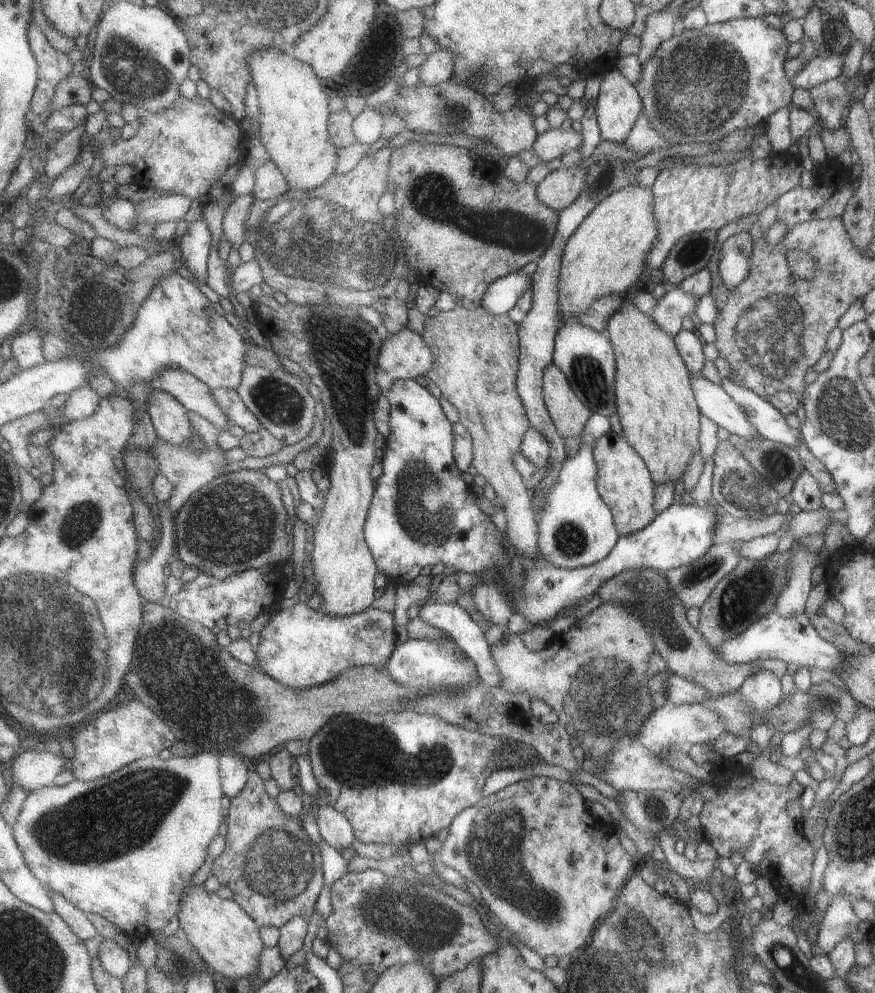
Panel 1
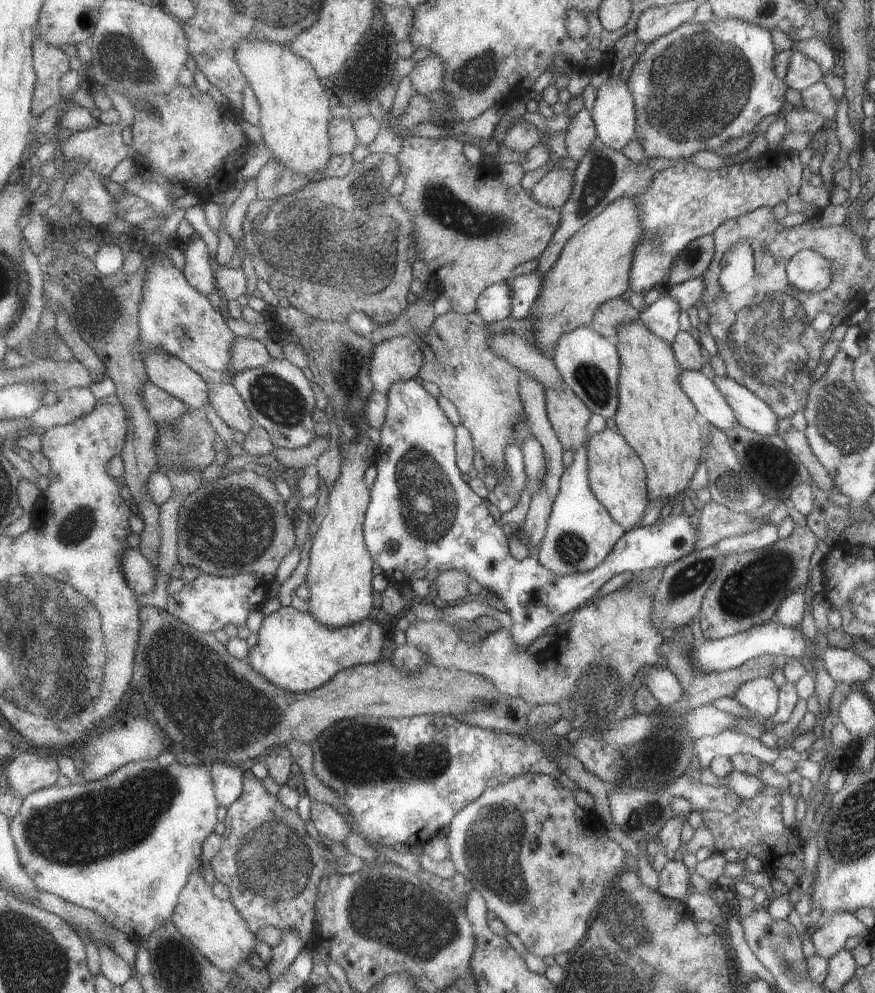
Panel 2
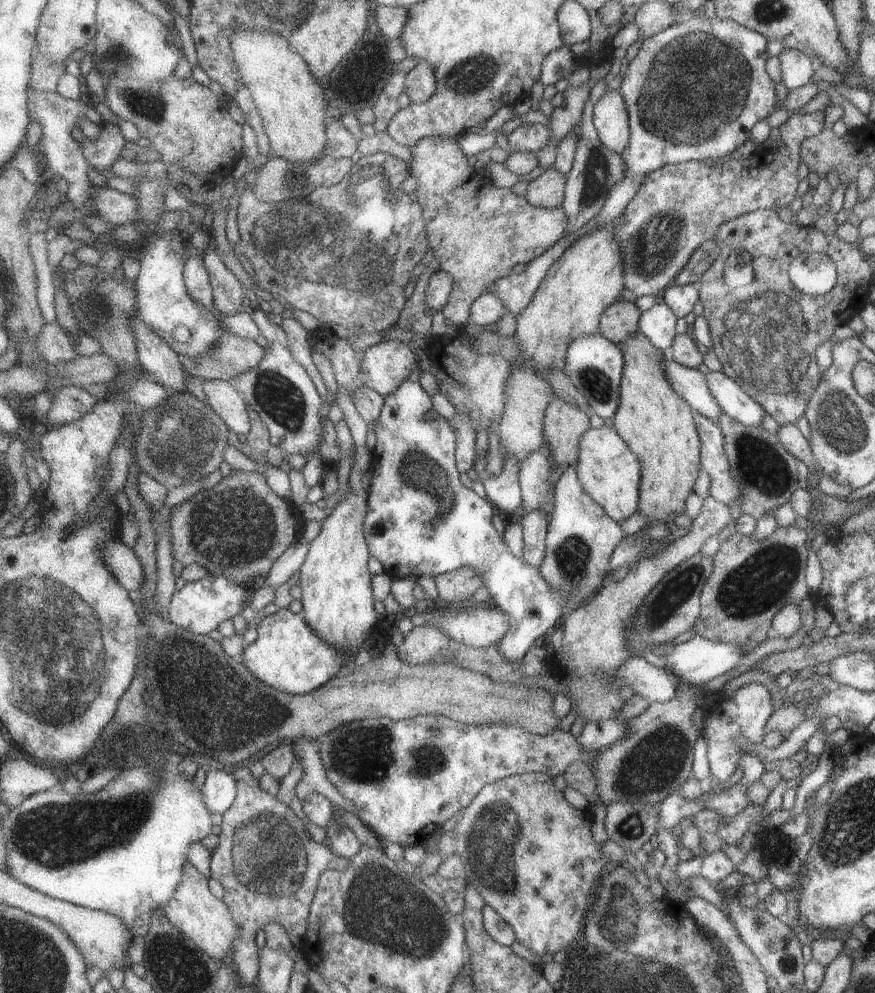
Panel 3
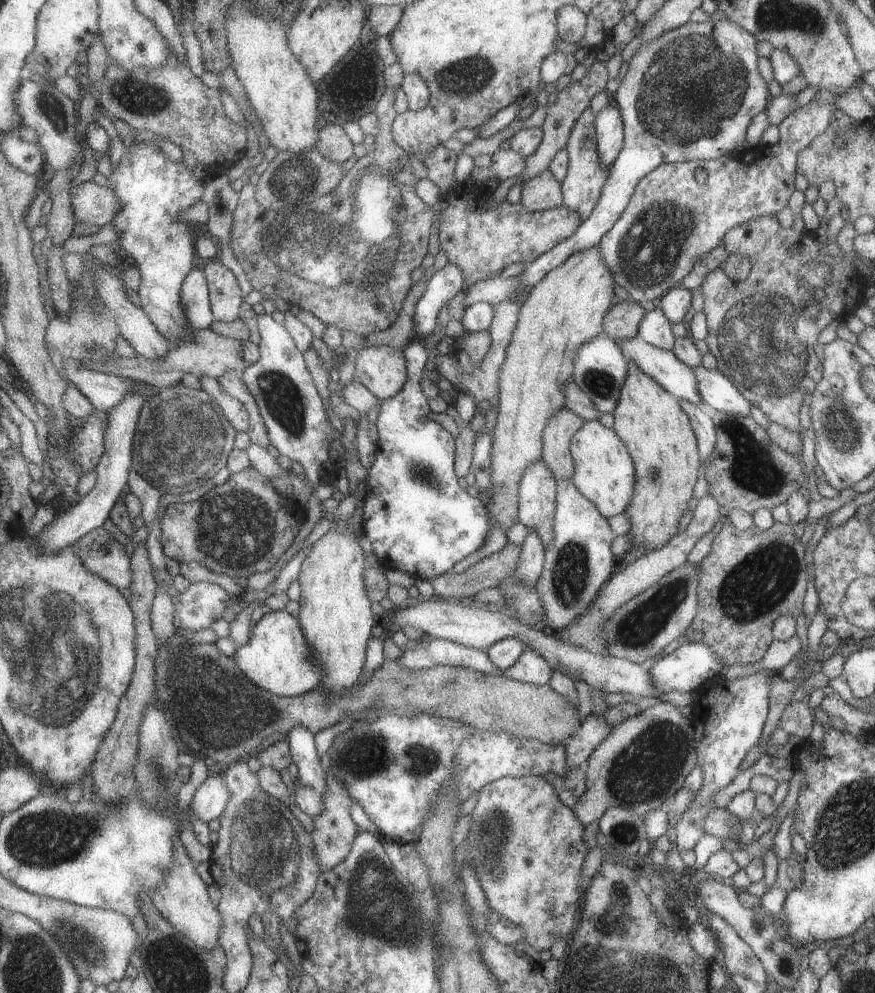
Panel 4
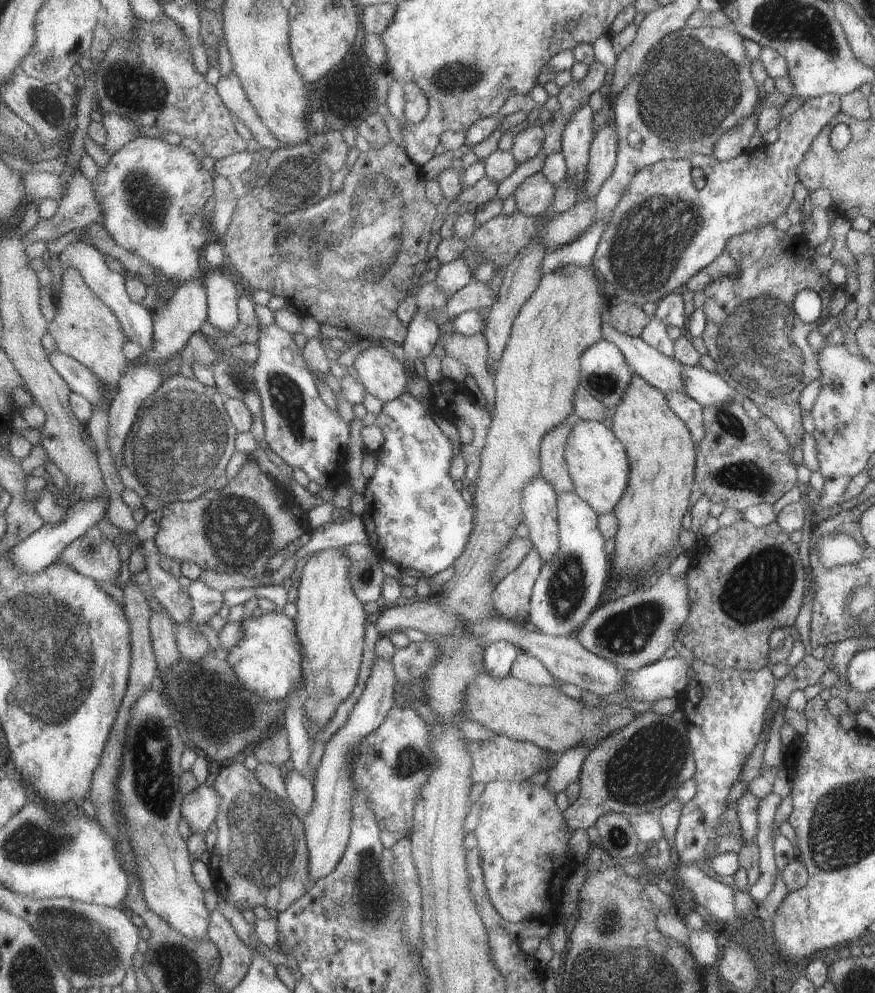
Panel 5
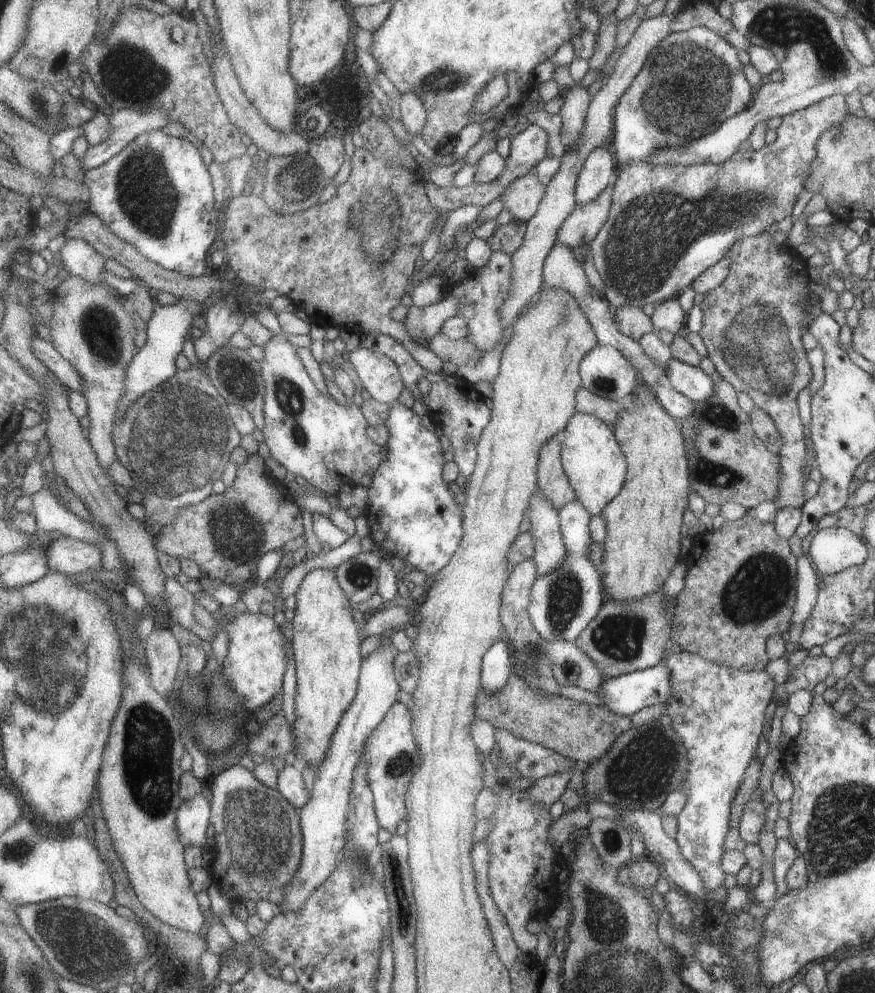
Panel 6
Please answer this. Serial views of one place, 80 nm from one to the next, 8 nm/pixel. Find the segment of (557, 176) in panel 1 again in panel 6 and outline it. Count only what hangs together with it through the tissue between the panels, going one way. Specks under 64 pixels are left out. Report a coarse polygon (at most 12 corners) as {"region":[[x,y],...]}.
{"region":[[533,172],[515,178],[501,194],[513,220],[528,221],[545,194]]}

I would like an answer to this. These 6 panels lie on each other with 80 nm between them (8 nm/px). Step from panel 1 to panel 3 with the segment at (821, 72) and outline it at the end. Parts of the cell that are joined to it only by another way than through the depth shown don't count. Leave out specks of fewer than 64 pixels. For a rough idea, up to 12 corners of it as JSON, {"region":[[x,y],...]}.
{"region":[[784,48],[780,81],[788,91],[805,85],[815,71],[801,51]]}

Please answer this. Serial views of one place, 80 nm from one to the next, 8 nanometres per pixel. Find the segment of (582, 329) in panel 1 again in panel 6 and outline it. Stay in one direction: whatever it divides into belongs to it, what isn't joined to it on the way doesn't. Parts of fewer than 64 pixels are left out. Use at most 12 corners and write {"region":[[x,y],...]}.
{"region":[[596,345],[578,367],[581,387],[627,401],[638,382],[633,366]]}

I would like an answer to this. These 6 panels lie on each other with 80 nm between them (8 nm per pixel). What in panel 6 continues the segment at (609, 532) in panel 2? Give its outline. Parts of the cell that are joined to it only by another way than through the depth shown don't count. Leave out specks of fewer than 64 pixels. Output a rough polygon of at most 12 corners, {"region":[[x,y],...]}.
{"region":[[557,510],[567,558],[535,578],[542,640],[574,642],[605,598],[588,555],[591,514]]}

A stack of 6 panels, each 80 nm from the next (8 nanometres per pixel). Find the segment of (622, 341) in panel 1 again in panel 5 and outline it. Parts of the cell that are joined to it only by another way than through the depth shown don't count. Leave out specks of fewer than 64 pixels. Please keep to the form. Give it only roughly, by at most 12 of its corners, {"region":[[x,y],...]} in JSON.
{"region":[[639,376],[612,409],[629,462],[610,558],[646,586],[677,546],[695,444]]}

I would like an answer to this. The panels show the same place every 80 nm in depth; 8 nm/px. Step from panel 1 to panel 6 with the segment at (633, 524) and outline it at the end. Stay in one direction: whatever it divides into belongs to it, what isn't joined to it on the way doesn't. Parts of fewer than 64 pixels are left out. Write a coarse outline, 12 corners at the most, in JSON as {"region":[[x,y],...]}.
{"region":[[575,412],[561,467],[591,514],[617,496],[625,456],[601,421]]}

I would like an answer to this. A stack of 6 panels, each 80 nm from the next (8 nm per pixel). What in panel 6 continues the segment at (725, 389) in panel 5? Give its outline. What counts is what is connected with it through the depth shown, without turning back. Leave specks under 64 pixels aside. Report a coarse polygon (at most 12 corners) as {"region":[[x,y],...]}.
{"region":[[676,359],[666,384],[693,403],[713,394],[712,377]]}

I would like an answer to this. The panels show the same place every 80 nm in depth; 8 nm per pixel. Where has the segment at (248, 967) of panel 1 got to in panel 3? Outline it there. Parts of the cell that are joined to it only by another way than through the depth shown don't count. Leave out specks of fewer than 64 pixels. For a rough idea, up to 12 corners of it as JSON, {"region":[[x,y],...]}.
{"region":[[183,861],[165,918],[213,960],[239,932],[208,881]]}

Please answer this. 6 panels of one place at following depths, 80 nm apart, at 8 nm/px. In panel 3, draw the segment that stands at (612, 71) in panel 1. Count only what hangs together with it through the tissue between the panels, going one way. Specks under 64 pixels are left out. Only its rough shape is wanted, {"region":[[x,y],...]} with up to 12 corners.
{"region":[[618,89],[592,105],[592,123],[601,144],[619,155],[630,132]]}

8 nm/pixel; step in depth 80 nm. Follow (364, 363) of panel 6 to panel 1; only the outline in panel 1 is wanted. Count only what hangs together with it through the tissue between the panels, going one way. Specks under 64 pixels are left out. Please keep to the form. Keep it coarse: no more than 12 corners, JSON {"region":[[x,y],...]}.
{"region":[[405,326],[384,334],[374,379],[419,379],[433,366],[421,336]]}

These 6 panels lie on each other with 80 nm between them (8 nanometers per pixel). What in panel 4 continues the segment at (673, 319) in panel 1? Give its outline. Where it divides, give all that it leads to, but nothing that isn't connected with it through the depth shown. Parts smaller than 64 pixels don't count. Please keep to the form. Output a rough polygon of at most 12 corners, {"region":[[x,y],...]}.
{"region":[[656,305],[644,314],[637,336],[671,351],[671,325]]}

